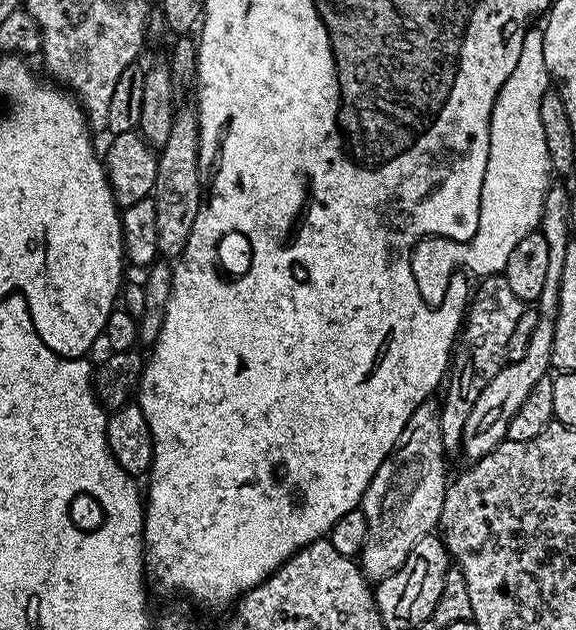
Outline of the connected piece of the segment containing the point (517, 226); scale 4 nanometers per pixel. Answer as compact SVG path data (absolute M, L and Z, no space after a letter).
M532 27L527 30L525 43L521 43L521 56L518 57L517 64L513 67L513 72L510 73L509 79L505 79L505 83L501 87L501 91L497 94L495 102L493 103L493 111L491 112L491 134L489 135L489 163L485 167L485 183L481 187L479 222L477 223L477 231L473 235L473 239L466 243L445 243L444 238L441 237L424 237L423 240L418 241L415 248L411 250L411 270L413 271L413 279L417 282L417 291L421 291L421 299L425 299L427 305L434 307L443 302L445 291L453 279L454 273L451 272L453 272L454 269L461 268L462 265L464 265L469 272L476 273L476 278L479 279L502 274L503 268L509 263L509 255L513 251L513 247L517 247L517 243L521 243L521 239L525 239L525 235L534 233L540 228L543 220L543 200L553 181L553 170L551 167L551 160L549 159L549 147L545 147L545 127L541 127L541 99L548 93L551 84L551 73L545 67L543 30L539 27Z

